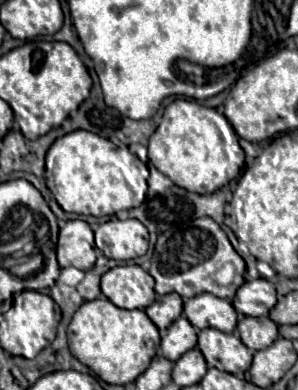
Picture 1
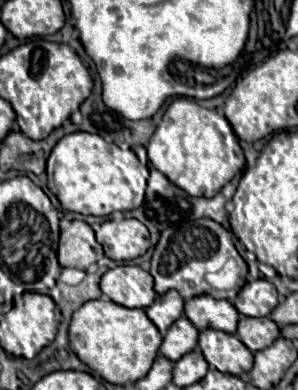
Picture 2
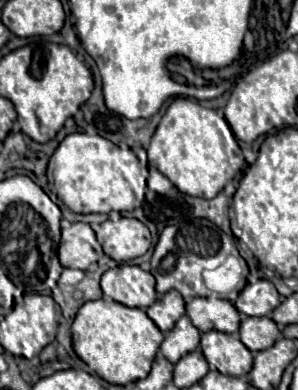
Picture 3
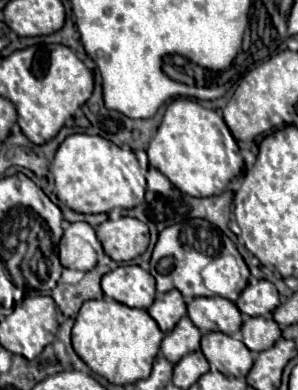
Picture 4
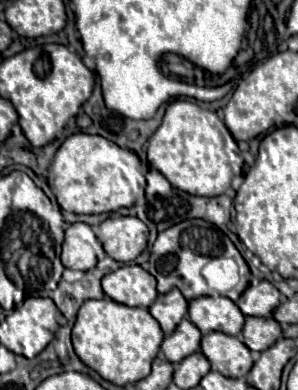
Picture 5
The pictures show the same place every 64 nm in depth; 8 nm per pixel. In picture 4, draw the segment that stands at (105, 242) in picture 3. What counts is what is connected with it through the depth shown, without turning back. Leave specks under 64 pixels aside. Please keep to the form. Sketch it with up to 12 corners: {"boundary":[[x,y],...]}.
{"boundary":[[130,216],[96,228],[104,252],[116,262],[146,252],[148,226]]}

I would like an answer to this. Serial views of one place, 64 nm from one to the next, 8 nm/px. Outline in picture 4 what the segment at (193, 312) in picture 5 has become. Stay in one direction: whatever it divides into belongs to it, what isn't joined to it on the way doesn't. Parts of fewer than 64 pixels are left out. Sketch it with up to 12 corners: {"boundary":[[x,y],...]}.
{"boundary":[[222,296],[194,298],[188,316],[206,332],[238,334],[242,314]]}

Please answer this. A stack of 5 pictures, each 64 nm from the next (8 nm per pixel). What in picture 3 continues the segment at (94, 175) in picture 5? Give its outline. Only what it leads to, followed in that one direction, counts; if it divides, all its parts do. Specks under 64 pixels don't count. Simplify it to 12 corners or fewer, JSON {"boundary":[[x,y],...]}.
{"boundary":[[68,134],[49,160],[78,214],[134,210],[148,169],[98,134]]}

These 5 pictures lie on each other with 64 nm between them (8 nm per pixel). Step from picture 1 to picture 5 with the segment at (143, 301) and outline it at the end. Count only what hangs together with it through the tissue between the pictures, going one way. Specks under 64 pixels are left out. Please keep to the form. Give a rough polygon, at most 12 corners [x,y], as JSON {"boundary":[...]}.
{"boundary":[[122,266],[102,278],[108,298],[150,308],[156,278],[140,266]]}

